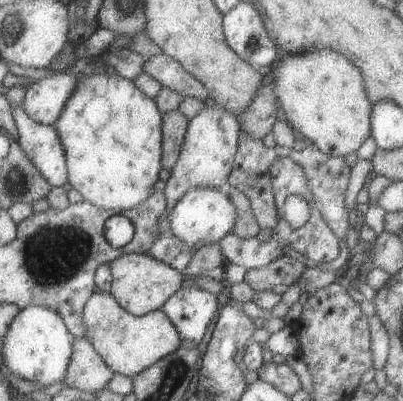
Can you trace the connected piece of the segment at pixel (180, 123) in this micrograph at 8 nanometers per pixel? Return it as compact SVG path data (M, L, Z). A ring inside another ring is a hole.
M181 110L164 114L164 166L171 172L180 160L189 126L190 119Z

